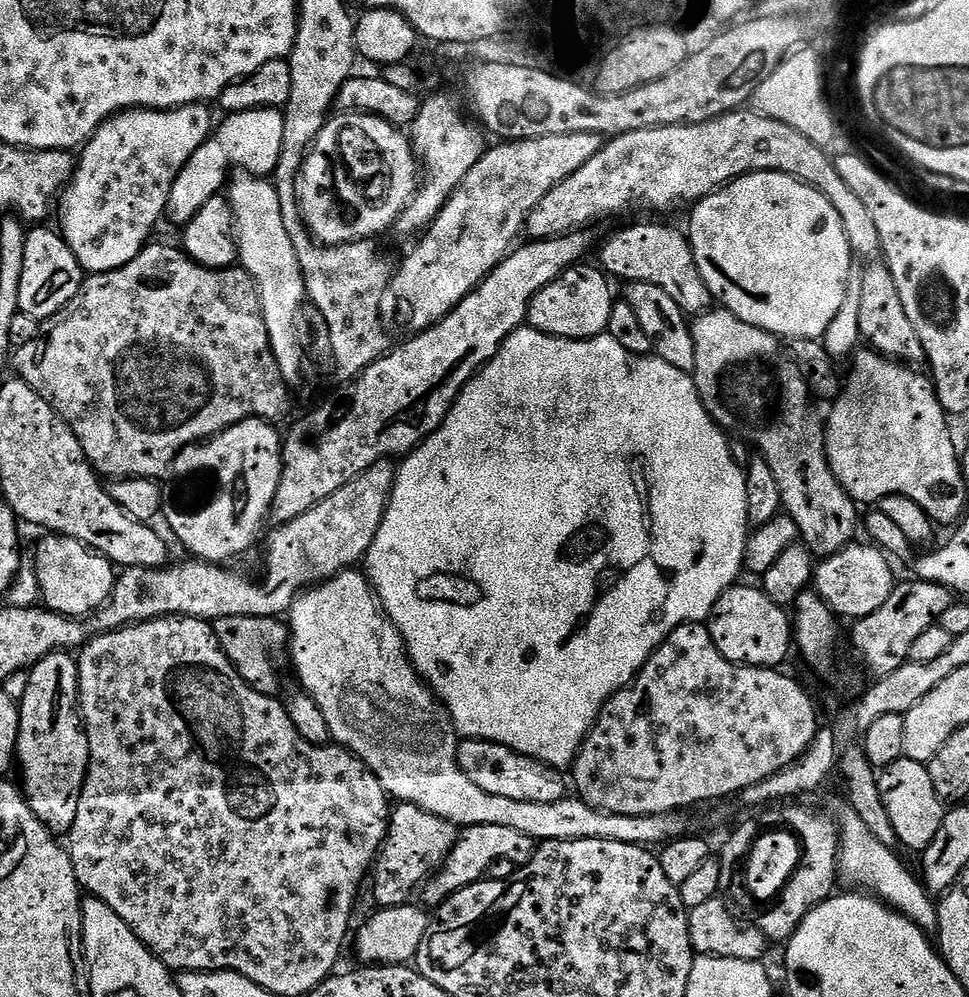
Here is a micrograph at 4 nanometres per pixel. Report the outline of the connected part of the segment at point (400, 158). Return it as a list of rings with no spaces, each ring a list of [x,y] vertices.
[[[350,112],[347,114],[336,114],[325,123],[324,129],[316,136],[316,143],[311,145],[304,164],[300,167],[300,174],[296,177],[296,197],[300,203],[300,212],[304,216],[304,222],[308,231],[322,244],[352,244],[356,240],[372,240],[379,232],[391,229],[396,219],[406,210],[406,206],[418,191],[418,161],[415,152],[412,151],[412,142],[407,135],[404,136],[399,127],[386,122],[380,116],[370,116],[366,112]]]

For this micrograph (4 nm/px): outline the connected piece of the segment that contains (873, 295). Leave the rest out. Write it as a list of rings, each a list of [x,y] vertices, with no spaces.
[[[872,262],[865,267],[858,326],[861,337],[865,341],[868,339],[872,343],[869,345],[880,355],[887,356],[890,360],[899,360],[909,366],[925,363],[924,347],[916,336],[914,322],[910,322],[906,306],[902,306],[902,298],[898,298],[898,286],[894,286],[894,278],[888,265],[883,262]]]

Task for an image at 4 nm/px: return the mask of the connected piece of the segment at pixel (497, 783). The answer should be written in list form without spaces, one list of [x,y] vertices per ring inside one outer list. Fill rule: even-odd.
[[[461,739],[456,761],[471,780],[486,790],[486,794],[494,794],[498,798],[514,798],[514,802],[558,802],[565,799],[565,773],[561,769],[518,754],[501,744],[489,740]]]

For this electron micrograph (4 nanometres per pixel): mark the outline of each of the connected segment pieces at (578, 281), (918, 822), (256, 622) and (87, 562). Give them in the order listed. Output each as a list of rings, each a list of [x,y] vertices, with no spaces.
[[[573,266],[564,272],[550,286],[546,286],[530,302],[528,307],[527,323],[547,336],[558,336],[561,340],[592,340],[595,336],[603,336],[608,331],[610,314],[614,297],[612,288],[608,285],[609,277],[599,267],[584,268],[585,266]]]
[[[904,757],[881,769],[877,780],[879,793],[882,794],[886,812],[894,825],[895,833],[898,834],[900,844],[917,852],[923,852],[941,829],[942,818],[946,811],[944,802],[938,798],[937,791],[934,790],[927,765]]]
[[[227,616],[215,620],[214,627],[224,653],[231,658],[232,665],[236,667],[240,677],[251,688],[258,690],[258,694],[279,697],[280,676],[276,673],[272,652],[289,643],[289,625],[283,619],[274,616]]]
[[[48,534],[36,548],[36,577],[40,587],[40,600],[43,607],[59,616],[87,618],[112,597],[118,579],[117,569],[111,560],[90,546],[69,536]]]

